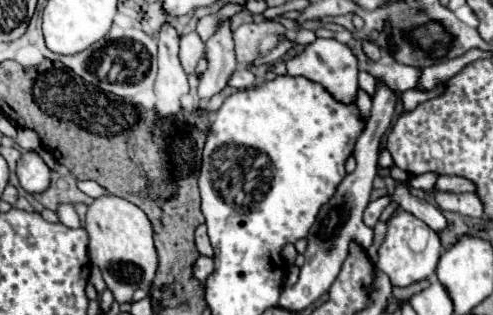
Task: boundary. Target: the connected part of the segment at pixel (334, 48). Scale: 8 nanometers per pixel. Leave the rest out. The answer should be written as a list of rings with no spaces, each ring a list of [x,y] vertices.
[[[316,39],[314,43],[310,43],[304,49],[304,53],[290,57],[286,61],[286,67],[288,67],[288,75],[292,75],[292,77],[306,77],[314,83],[320,83],[338,103],[350,105],[356,101],[358,63],[356,63],[356,57],[352,55],[352,51],[336,39]]]

